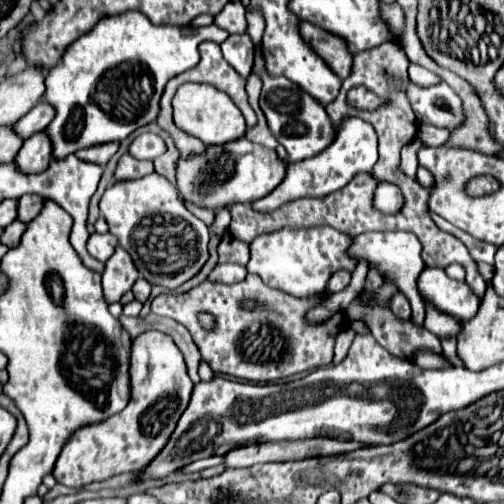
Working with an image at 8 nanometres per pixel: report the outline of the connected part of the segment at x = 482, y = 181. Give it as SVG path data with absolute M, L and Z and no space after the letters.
M482 175L472 178L465 188L469 196L479 197L481 194L491 194L499 188L497 180L488 175Z

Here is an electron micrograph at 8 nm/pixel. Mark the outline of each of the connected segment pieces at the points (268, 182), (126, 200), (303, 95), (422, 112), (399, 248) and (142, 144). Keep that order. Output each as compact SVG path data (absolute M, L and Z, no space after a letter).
M239 138L239 140L223 144L223 146L209 146L205 156L179 160L177 162L177 188L179 188L179 194L183 200L191 200L199 206L207 206L207 208L217 210L223 206L231 206L235 202L255 202L263 196L267 196L269 192L273 192L283 182L285 170L287 170L287 162L279 160L275 150L253 144L247 138Z
M149 174L139 180L115 182L101 198L101 214L109 224L109 232L129 252L139 274L149 282L175 290L193 276L187 270L201 270L209 258L209 228L191 214L177 196L175 186L159 176Z
M257 58L253 72L263 82L261 92L261 110L265 112L267 124L273 132L273 136L279 140L279 144L285 146L289 154L289 162L299 162L305 158L311 158L319 152L323 152L333 140L335 140L335 128L331 124L331 118L325 112L325 106L319 104L315 98L311 98L307 92L303 92L295 82L291 82L285 76L271 76L265 68L265 60Z
M411 80L407 82L407 96L419 124L433 124L453 132L463 126L467 116L461 106L461 98L447 86L437 84L431 88L419 88Z
M365 232L365 234L359 234L357 238L353 238L353 244L349 248L349 252L361 260L361 258L367 258L369 260L369 268L377 268L380 272L383 272L397 288L399 292L403 292L409 302L411 302L411 320L417 322L417 324L423 324L423 318L425 318L425 304L417 292L417 278L419 278L419 272L425 268L423 264L423 258L421 258L421 244L419 240L411 234L411 232Z
M141 134L129 146L129 154L137 160L155 160L163 152L165 152L165 142L157 134Z

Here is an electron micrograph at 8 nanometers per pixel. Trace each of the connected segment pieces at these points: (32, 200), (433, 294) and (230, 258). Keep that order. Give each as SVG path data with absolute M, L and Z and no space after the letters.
M27 194L19 198L19 220L23 222L31 222L43 208L45 198L43 196L35 196L35 194Z
M425 268L423 276L419 278L419 292L431 302L435 304L439 310L443 310L445 314L451 314L455 318L461 320L471 320L475 316L475 312L481 306L481 298L475 296L475 292L471 292L471 286L467 282L457 282L451 280L443 268Z
M229 234L223 236L219 244L219 262L237 262L237 264L247 264L249 260L249 246L237 238L231 238Z

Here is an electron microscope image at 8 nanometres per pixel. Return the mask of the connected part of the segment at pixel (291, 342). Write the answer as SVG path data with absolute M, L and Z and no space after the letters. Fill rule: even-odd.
M247 274L247 278L237 284L221 284L207 280L185 294L161 294L153 300L151 310L159 316L167 316L183 324L191 332L193 342L201 350L203 360L213 368L215 374L227 374L245 382L263 384L331 364L333 344L335 336L343 328L343 316L335 314L321 326L309 326L305 322L307 310L321 304L323 298L325 296L313 300L299 300L275 288L267 288L263 280L259 280L259 276ZM243 298L257 300L263 308L255 312L245 312L239 308L239 302ZM201 312L215 316L213 330L205 330L199 324L197 316Z

